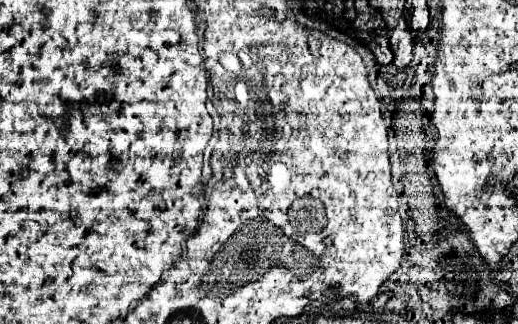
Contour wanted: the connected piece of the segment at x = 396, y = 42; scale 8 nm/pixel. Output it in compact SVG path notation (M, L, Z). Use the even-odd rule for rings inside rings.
M401 19L399 25L391 31L389 35L389 47L393 49L393 65L397 69L405 69L409 63L411 63L411 57L413 57L413 37L409 35L409 27L407 27L407 21Z

